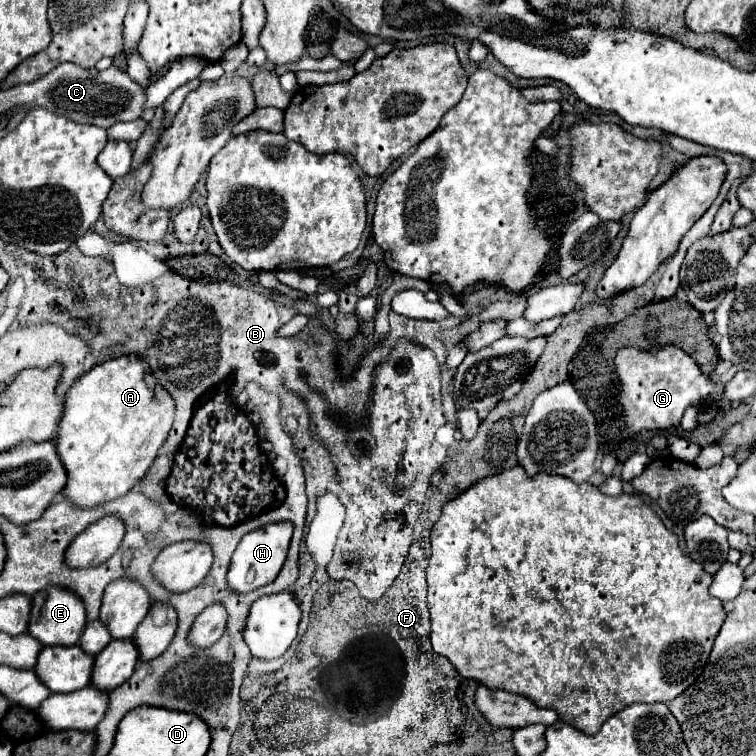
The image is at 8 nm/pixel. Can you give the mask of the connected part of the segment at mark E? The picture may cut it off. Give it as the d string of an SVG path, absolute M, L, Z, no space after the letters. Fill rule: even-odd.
M48 588L32 598L32 612L26 634L36 638L42 646L74 646L86 626L86 610L80 598L62 588Z

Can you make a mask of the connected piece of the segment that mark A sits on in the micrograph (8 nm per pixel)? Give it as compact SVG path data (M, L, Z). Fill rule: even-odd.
M120 356L82 374L66 392L64 412L58 422L58 432L52 440L60 462L66 468L68 480L62 494L68 504L76 508L96 508L100 504L108 504L130 492L152 466L172 428L174 400L158 382L150 380L148 372L150 366L138 356Z

